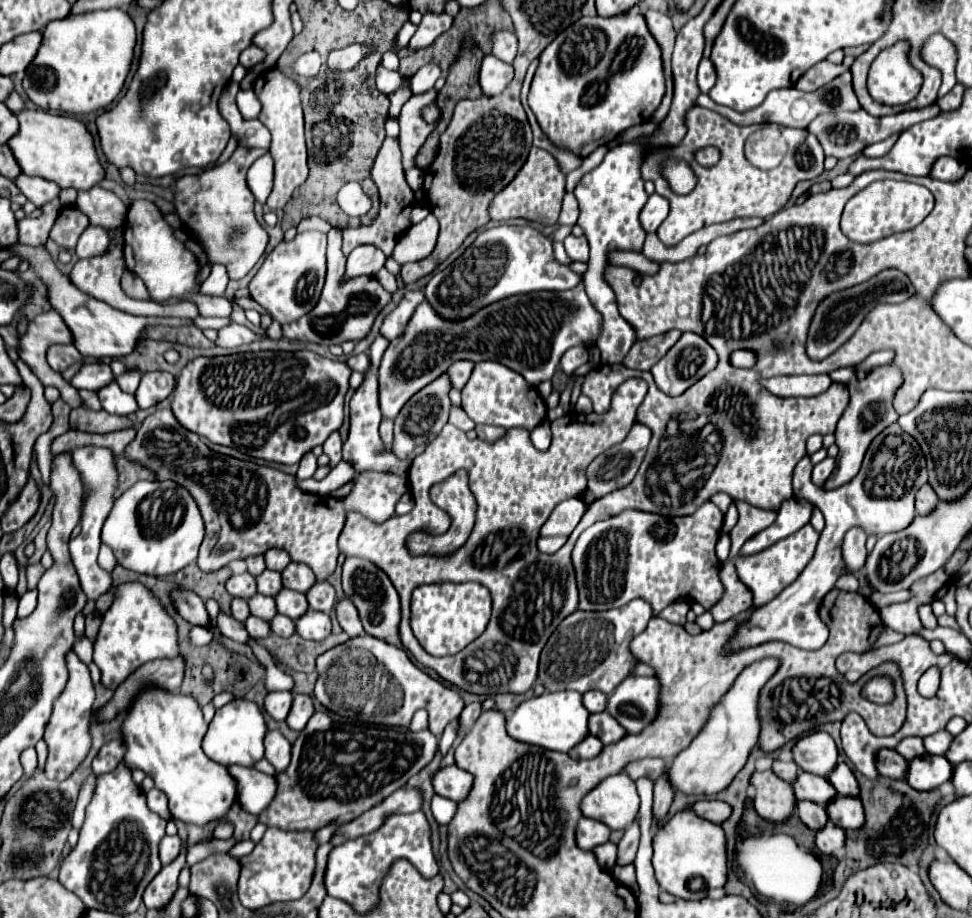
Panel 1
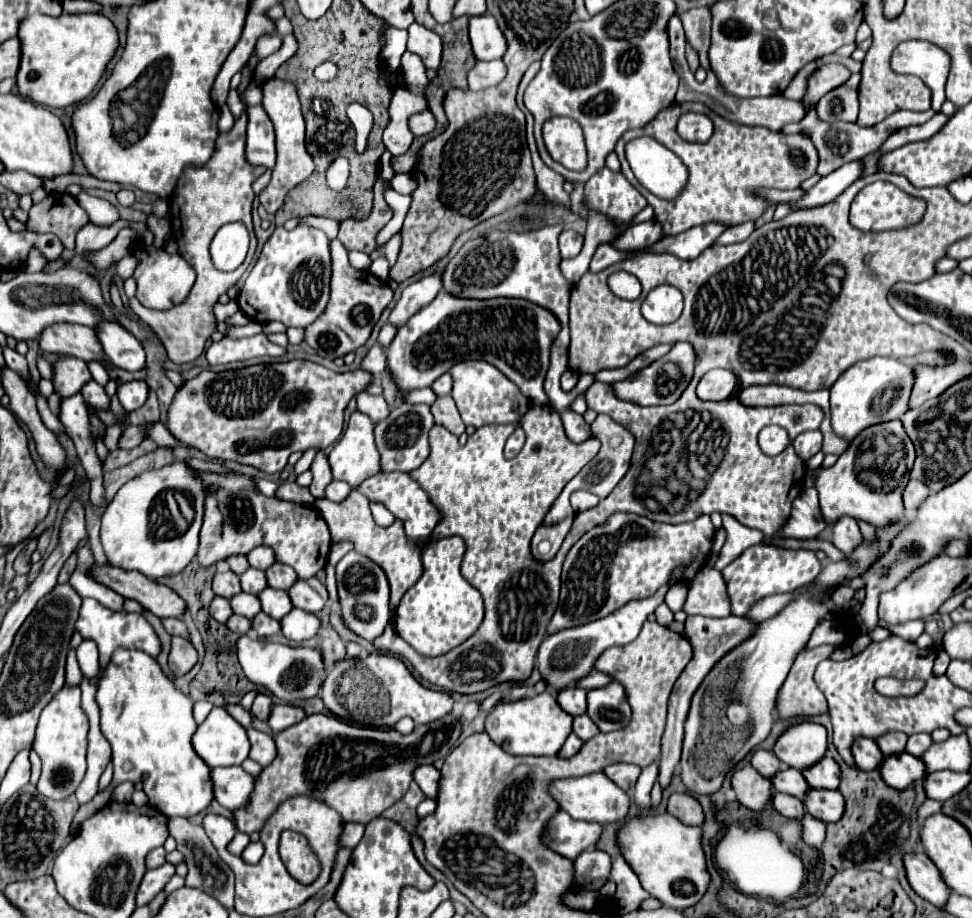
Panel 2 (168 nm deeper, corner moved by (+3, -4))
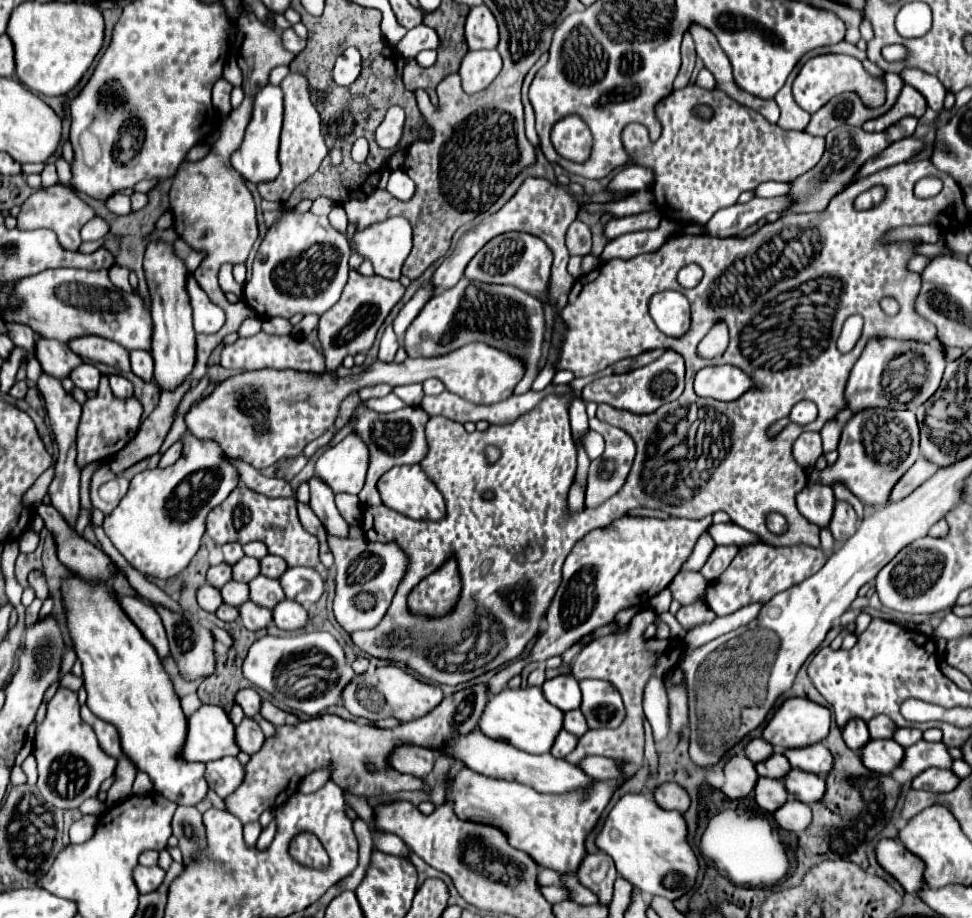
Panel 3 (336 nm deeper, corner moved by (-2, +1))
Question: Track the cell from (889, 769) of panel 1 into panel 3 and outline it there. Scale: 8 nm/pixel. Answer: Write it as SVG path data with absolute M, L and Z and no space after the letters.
M853 717L845 723L845 727L841 729L843 733L843 741L847 743L849 749L855 749L859 751L867 741L869 741L869 733L867 733L867 725L863 719L859 717Z

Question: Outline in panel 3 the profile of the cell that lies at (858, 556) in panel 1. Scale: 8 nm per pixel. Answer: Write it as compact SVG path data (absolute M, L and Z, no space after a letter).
M835 501L835 509L833 509L829 529L831 529L837 545L841 545L847 537L851 537L855 533L857 513L853 511L853 507L847 501Z

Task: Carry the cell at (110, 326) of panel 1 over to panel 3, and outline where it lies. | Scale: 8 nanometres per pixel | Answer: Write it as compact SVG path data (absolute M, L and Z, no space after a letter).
M131 351L131 369L143 381L153 379L153 357L143 351Z

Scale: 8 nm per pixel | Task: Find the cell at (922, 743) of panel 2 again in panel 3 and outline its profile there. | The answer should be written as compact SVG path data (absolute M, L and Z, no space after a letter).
M899 727L895 733L893 733L893 739L901 745L901 747L907 747L907 745L913 745L915 741L921 739L921 731L919 729L903 729Z

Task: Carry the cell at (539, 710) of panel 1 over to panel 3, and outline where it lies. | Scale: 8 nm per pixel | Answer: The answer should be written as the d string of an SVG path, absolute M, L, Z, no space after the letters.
M541 687L503 689L487 703L479 719L479 729L487 737L507 741L527 753L549 753L559 729L563 729L563 713L543 697Z

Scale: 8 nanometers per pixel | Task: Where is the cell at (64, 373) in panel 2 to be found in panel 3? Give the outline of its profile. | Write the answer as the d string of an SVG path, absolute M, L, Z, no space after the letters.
M37 337L35 339L35 357L41 363L45 373L51 373L57 379L69 377L71 369L75 369L75 365L81 365L81 357L75 355L67 345L59 343L59 341L51 341L51 339L43 339Z

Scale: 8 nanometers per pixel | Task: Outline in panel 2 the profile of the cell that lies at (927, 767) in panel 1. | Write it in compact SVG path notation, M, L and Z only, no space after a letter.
M904 752L896 754L894 758L884 758L880 774L888 786L896 790L906 790L916 780L926 778L926 764L920 758L914 758L912 754Z

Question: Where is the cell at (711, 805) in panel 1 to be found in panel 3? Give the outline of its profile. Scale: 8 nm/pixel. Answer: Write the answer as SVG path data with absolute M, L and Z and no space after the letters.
M663 783L655 787L653 799L661 809L675 809L679 813L685 813L689 809L689 795L677 783Z

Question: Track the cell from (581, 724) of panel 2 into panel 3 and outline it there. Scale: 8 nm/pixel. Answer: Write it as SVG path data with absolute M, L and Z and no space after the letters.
M579 709L575 711L567 711L563 715L563 729L573 733L575 737L581 737L587 731L587 721L583 719L583 715L579 713Z

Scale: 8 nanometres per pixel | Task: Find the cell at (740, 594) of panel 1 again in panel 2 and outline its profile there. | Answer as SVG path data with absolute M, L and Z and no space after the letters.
M710 566L702 568L702 574L690 582L688 598L684 604L686 614L702 614L710 618L730 616L730 596L722 572Z

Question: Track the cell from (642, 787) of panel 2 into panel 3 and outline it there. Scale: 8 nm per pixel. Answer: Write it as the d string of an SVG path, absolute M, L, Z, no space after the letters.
M653 675L645 687L643 711L653 727L655 741L661 741L663 735L669 733L669 699L663 679L657 675Z

